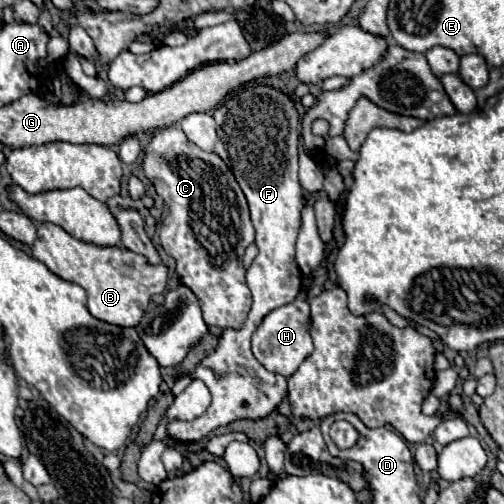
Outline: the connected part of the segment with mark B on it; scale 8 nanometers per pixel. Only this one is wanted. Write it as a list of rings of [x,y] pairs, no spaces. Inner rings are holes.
[[[40,223],[38,237],[32,245],[32,255],[44,263],[52,273],[58,277],[78,283],[88,293],[88,311],[106,323],[120,325],[120,327],[136,327],[140,317],[146,313],[150,297],[154,293],[162,293],[166,289],[166,269],[164,265],[148,265],[144,257],[116,247],[98,247],[84,241],[74,239],[62,227],[54,223]],[[122,265],[130,265],[130,275],[118,275]]]

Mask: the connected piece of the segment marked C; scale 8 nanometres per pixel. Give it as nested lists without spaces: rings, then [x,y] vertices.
[[[164,127],[154,133],[154,137],[148,143],[148,149],[144,149],[142,155],[142,169],[150,183],[154,185],[156,193],[170,207],[170,213],[162,219],[160,225],[160,243],[164,251],[176,259],[176,275],[180,283],[190,287],[194,295],[200,299],[204,319],[208,321],[208,325],[216,325],[220,329],[240,327],[252,303],[252,295],[246,285],[246,269],[242,265],[242,257],[244,249],[250,243],[254,243],[254,227],[250,221],[246,197],[240,185],[236,183],[232,171],[216,153],[206,153],[192,141],[188,141],[184,131],[178,127]]]

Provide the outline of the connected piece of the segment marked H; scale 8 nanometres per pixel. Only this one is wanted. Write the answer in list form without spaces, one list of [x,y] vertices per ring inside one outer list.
[[[300,291],[292,303],[282,305],[278,309],[274,309],[270,315],[266,315],[262,325],[256,329],[256,333],[252,337],[252,351],[254,351],[256,359],[268,371],[290,377],[314,349],[312,337],[310,337],[310,325],[312,325],[312,321],[310,321],[308,293]]]

